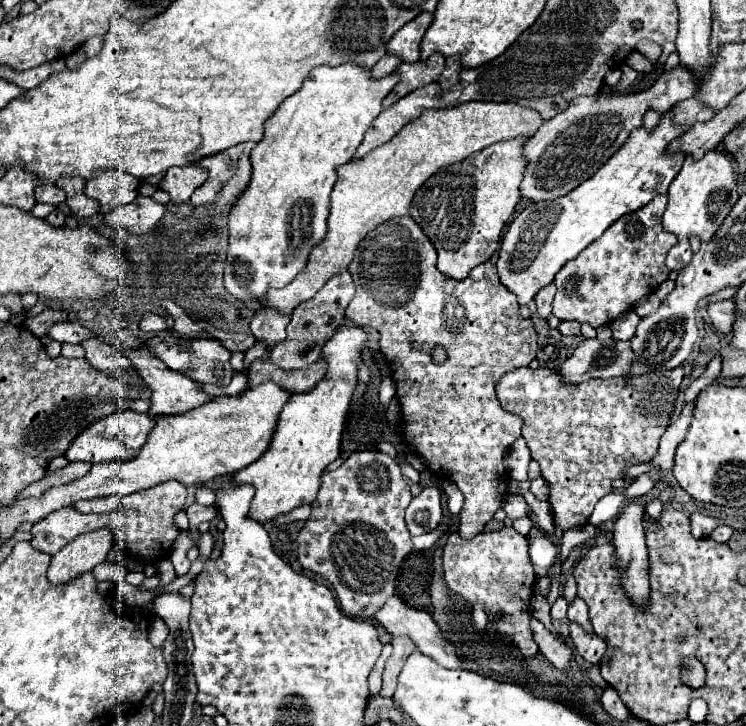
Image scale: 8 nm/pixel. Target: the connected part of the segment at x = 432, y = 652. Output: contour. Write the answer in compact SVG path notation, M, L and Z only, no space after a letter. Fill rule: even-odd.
M391 596L391 598L387 600L387 604L377 612L375 618L377 618L377 622L379 622L389 634L393 634L393 636L409 636L409 638L415 642L415 646L417 646L423 654L431 656L437 664L443 664L443 668L455 668L455 670L463 670L463 668L465 668L465 662L467 662L467 660L463 660L463 658L457 654L455 644L449 642L449 640L443 636L443 632L441 632L441 628L437 626L437 622L435 622L425 610L409 608L407 604L401 602L401 598Z

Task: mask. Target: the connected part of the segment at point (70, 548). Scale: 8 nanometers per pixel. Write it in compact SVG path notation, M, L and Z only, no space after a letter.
M99 528L95 532L85 532L77 536L67 546L51 556L51 566L47 578L51 584L65 584L83 572L93 570L107 558L113 544L113 534L109 528Z

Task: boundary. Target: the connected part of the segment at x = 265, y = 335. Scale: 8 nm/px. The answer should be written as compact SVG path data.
M265 308L265 310L255 312L251 320L251 332L267 348L273 348L275 344L285 340L287 324L289 324L289 316L283 316L277 310Z

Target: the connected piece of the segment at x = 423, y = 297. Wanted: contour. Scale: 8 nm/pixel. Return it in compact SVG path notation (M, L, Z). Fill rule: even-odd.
M411 216L391 218L371 230L359 244L349 274L355 280L357 292L349 302L345 316L353 324L369 324L381 334L381 352L393 370L397 398L401 404L401 428L405 442L423 458L427 468L459 486L465 496L465 506L459 514L459 536L473 538L483 532L483 526L501 508L507 492L509 474L503 466L507 448L521 436L523 420L501 408L495 396L495 384L503 372L527 366L537 354L537 334L531 320L519 316L515 296L501 284L497 268L483 262L471 270L465 280L453 280L437 270L437 252L431 240L423 234ZM443 346L447 360L437 366L431 360L431 348Z

